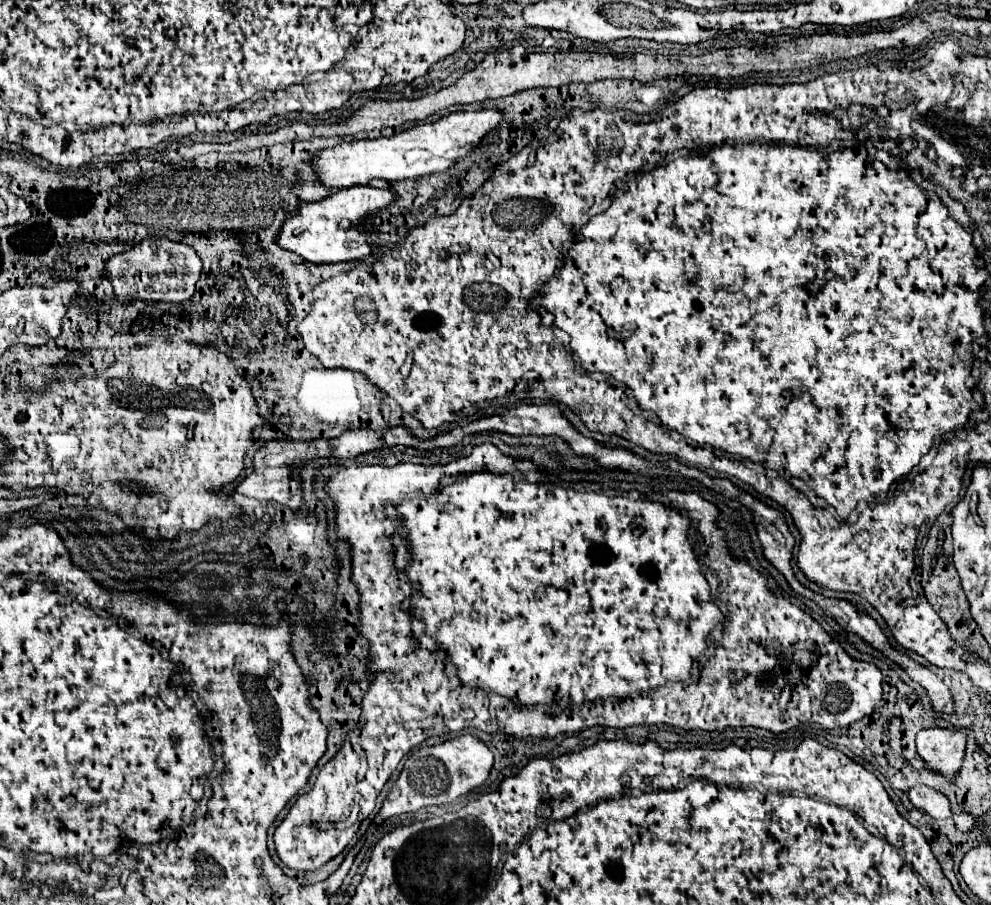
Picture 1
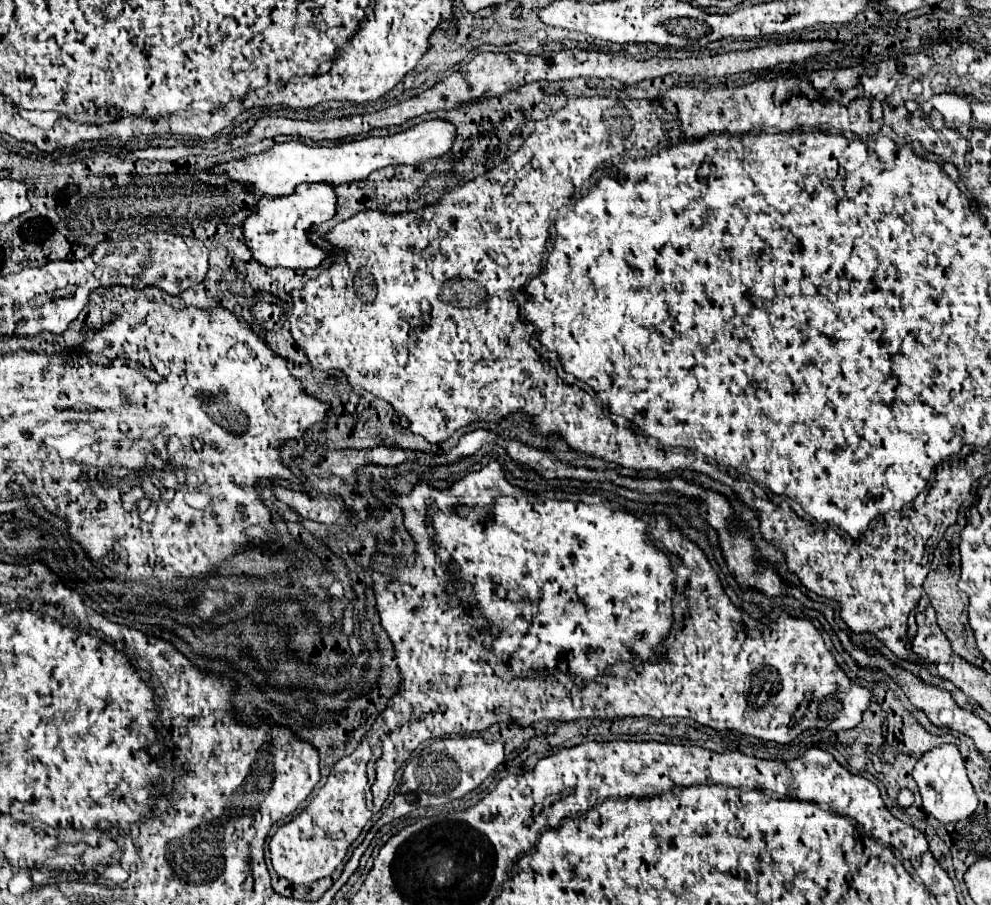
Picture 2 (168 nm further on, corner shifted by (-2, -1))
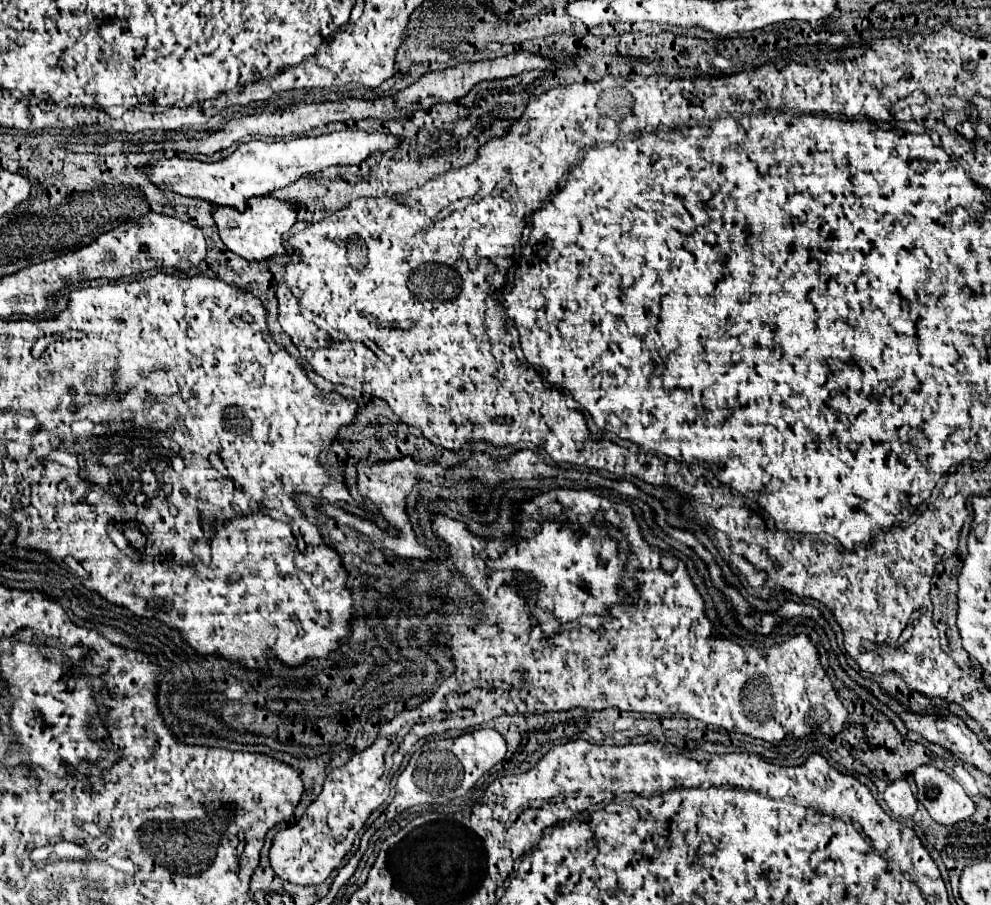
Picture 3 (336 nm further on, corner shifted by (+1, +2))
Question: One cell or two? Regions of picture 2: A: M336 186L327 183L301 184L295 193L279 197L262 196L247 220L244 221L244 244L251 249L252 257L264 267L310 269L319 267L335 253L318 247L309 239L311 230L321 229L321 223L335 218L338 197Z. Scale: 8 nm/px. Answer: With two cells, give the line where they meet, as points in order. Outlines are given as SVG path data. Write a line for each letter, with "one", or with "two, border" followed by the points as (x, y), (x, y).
A: one

